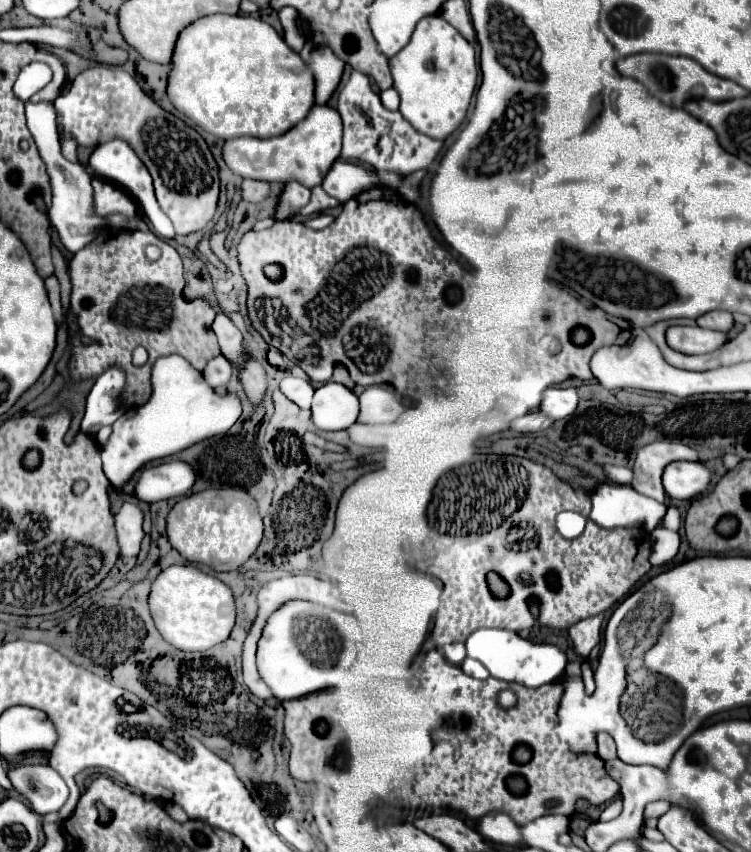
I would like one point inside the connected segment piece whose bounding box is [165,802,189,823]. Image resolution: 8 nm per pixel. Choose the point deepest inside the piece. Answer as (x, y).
(175, 811)

